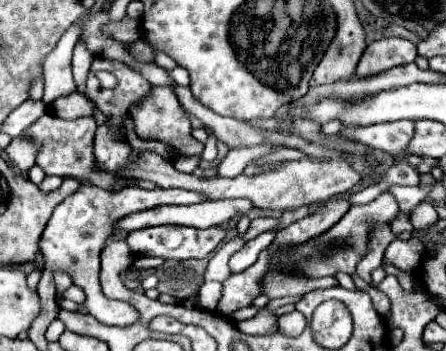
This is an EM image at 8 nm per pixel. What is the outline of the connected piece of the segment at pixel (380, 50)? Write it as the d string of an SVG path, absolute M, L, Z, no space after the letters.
M383 38L367 46L363 52L357 76L373 76L383 70L389 70L393 66L409 64L417 58L417 46L403 38Z

